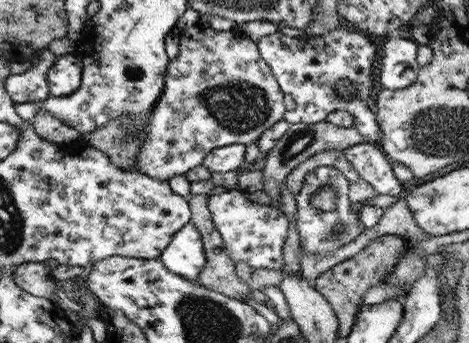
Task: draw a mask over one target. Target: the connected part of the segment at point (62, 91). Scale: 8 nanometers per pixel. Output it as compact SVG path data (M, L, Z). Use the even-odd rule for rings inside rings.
M79 52L61 55L48 68L46 79L51 97L73 94L82 82L82 59Z

